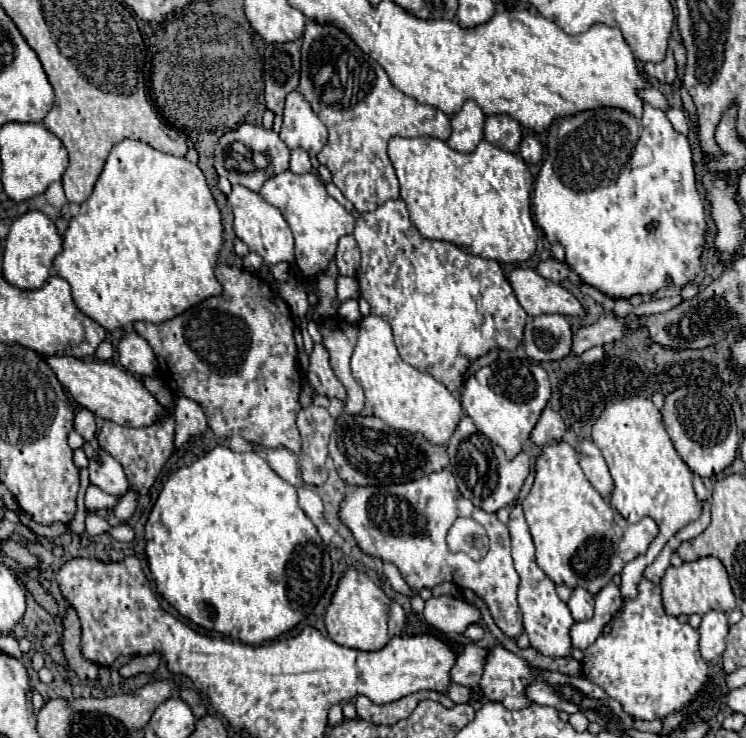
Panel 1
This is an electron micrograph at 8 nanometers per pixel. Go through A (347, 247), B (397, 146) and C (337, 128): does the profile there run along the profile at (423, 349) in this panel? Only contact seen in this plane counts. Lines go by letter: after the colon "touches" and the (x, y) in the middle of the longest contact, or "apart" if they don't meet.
A: touches (359, 252)
B: touches (443, 240)
C: touches (380, 204)

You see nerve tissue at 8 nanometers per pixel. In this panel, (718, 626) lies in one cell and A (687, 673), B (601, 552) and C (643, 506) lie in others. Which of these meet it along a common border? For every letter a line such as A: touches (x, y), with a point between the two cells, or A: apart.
A: touches (699, 647)
B: apart
C: apart

